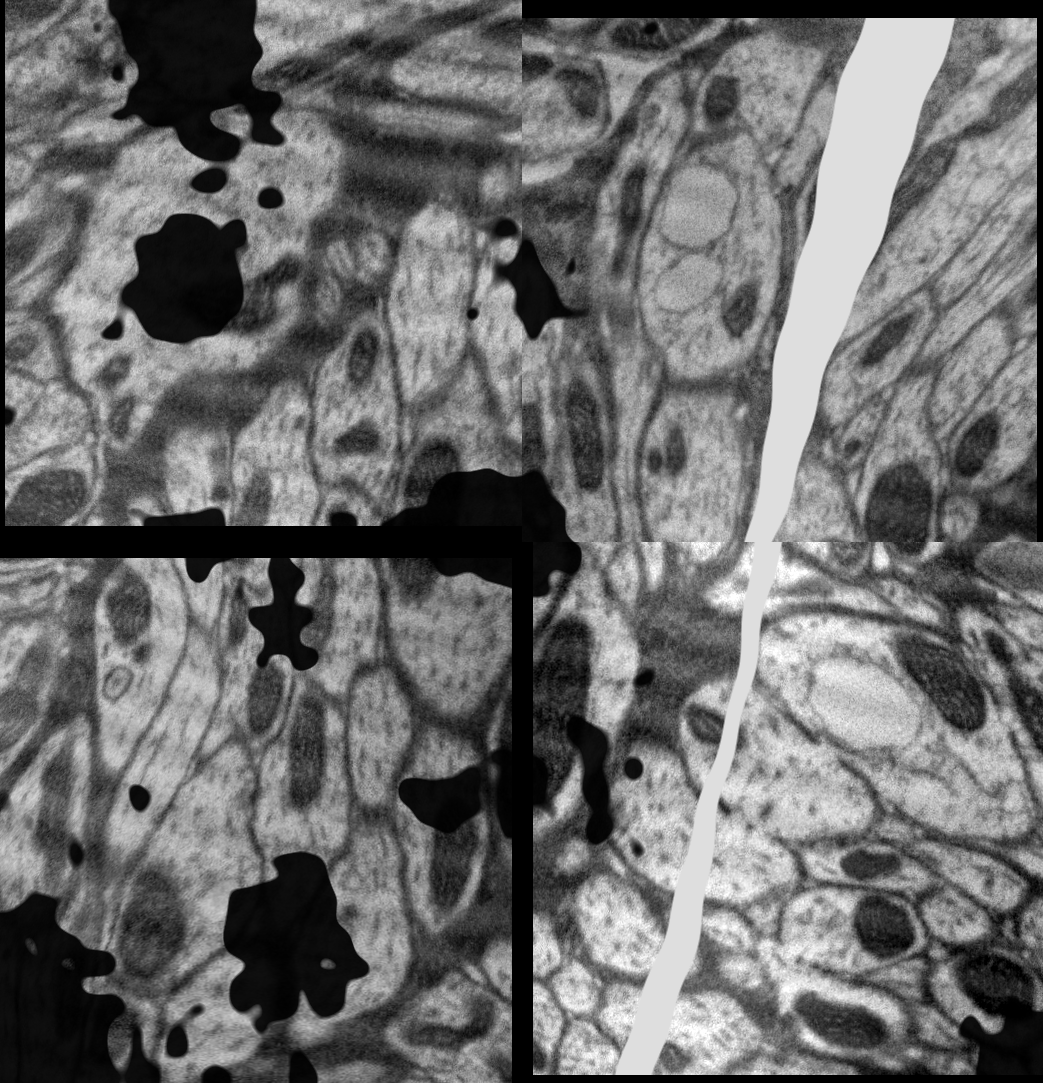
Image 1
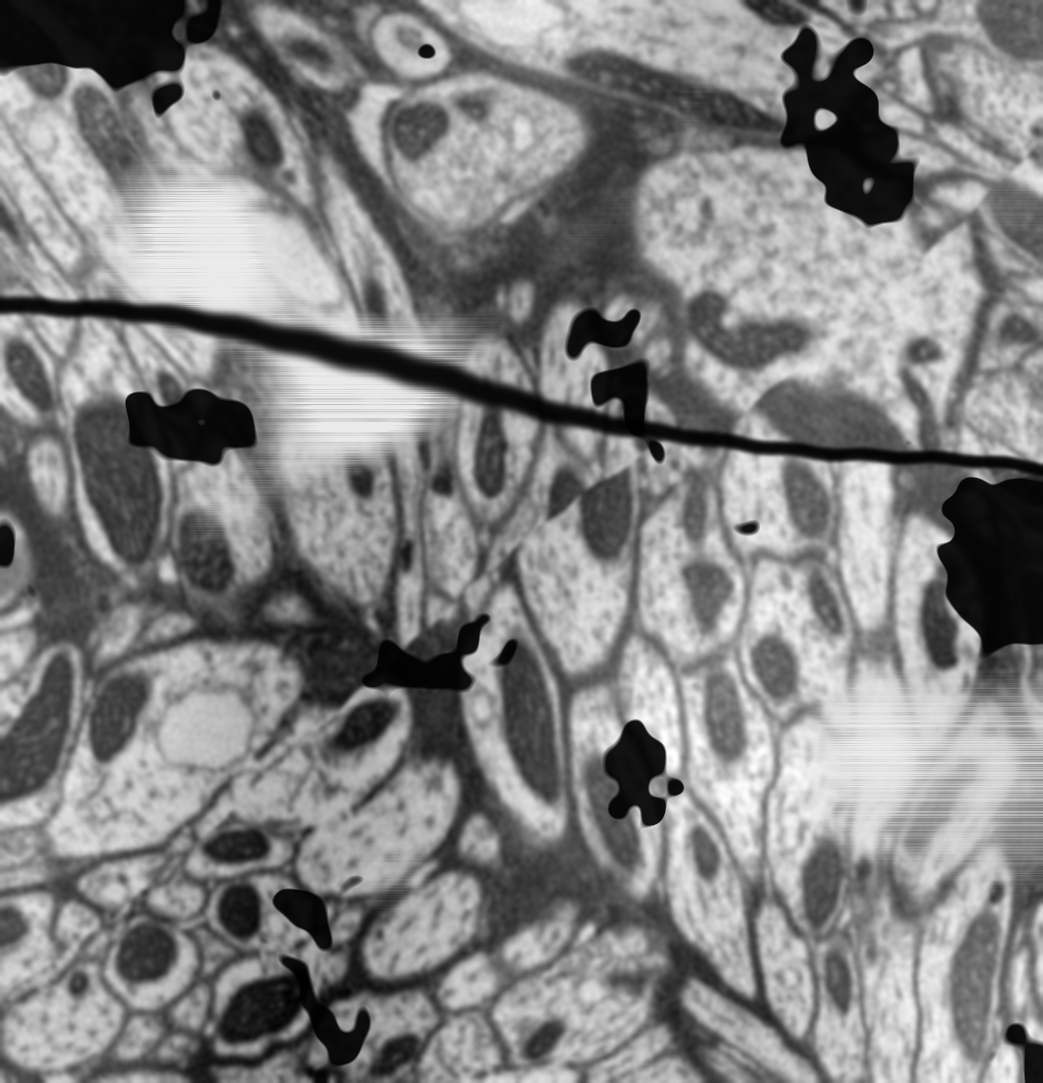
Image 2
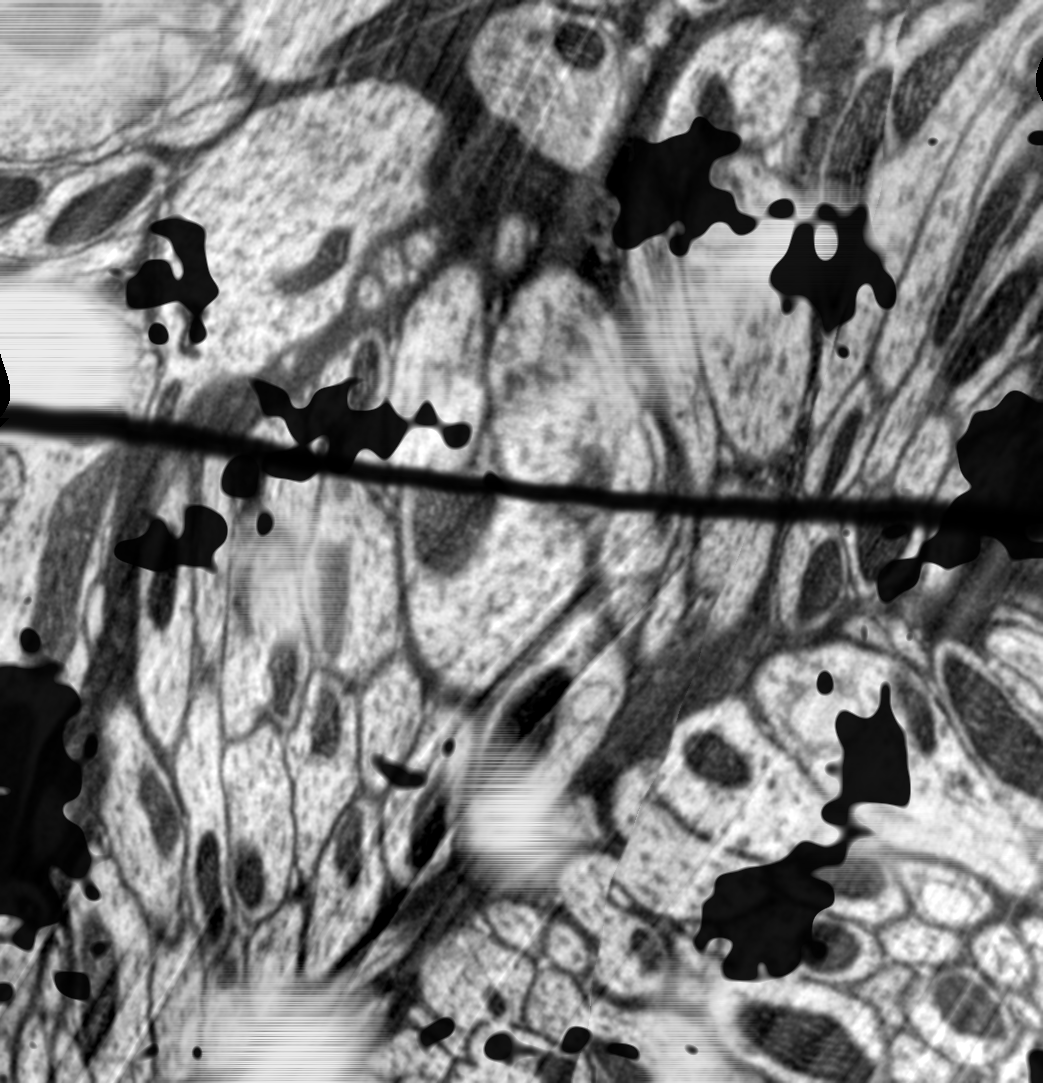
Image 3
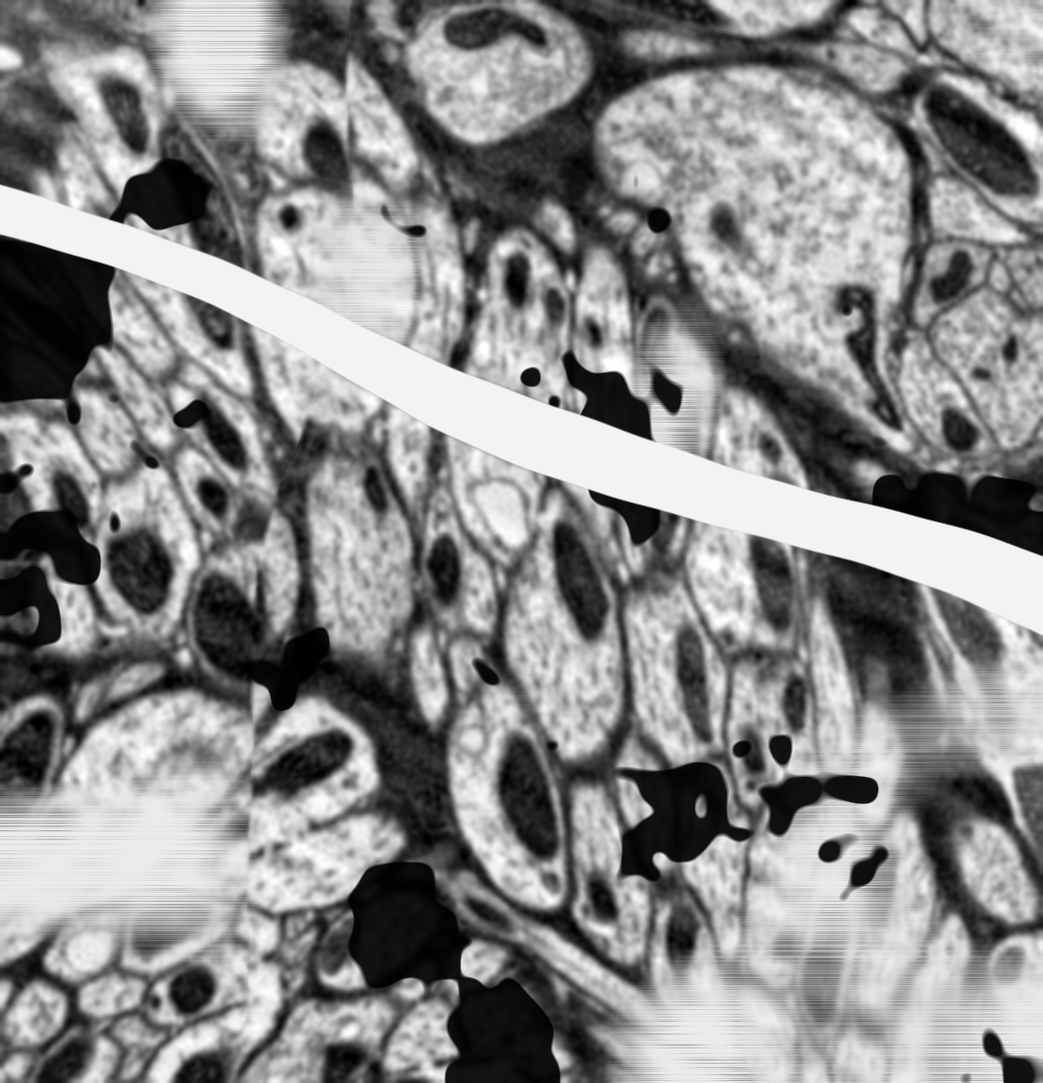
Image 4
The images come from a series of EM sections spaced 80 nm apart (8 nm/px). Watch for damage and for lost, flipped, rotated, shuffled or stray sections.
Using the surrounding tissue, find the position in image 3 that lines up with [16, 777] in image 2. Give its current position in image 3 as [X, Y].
[1017, 760]

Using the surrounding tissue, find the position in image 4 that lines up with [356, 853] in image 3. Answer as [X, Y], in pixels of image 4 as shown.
[670, 914]

